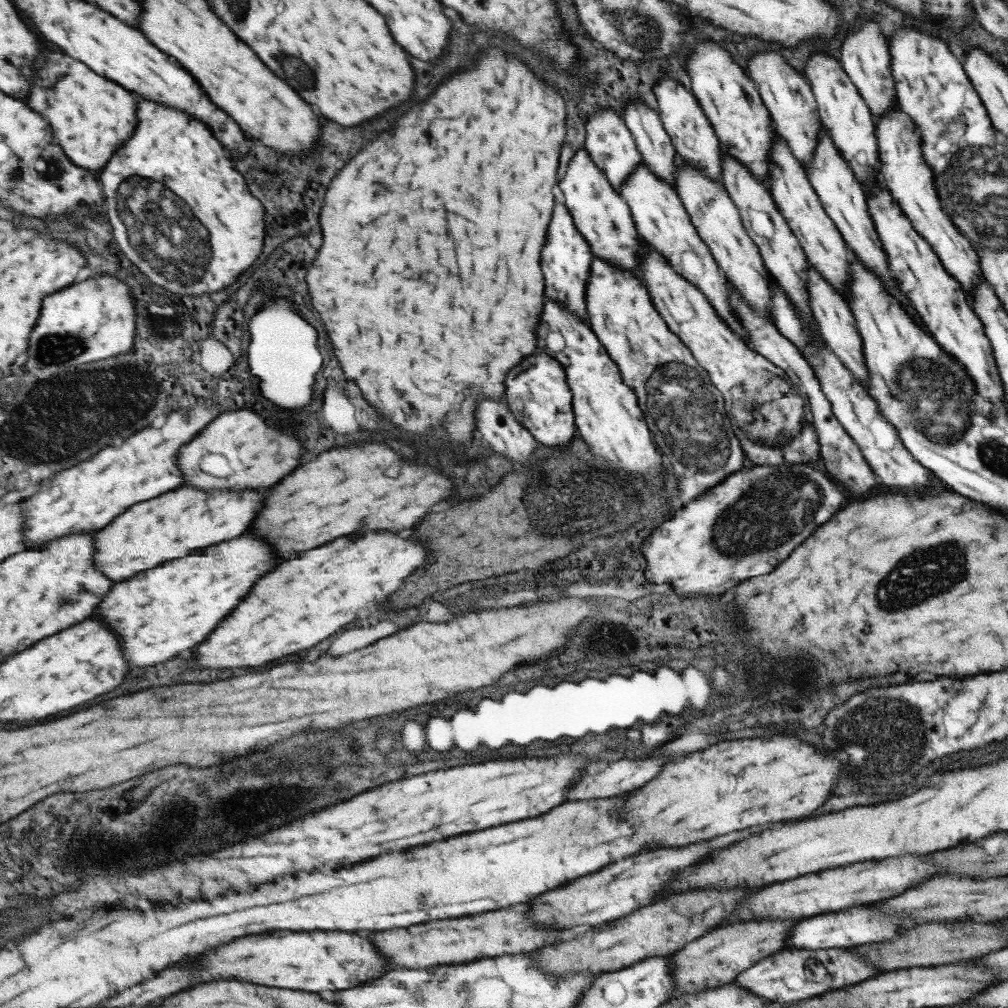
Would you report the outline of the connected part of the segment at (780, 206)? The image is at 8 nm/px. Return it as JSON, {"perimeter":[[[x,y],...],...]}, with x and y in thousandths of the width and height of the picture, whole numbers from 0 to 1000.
{"perimeter":[[[766,130],[766,144],[762,153],[762,188],[773,212],[792,238],[793,244],[804,264],[822,280],[837,297],[841,293],[841,268],[843,268],[843,250],[833,230],[826,224],[818,212],[812,194],[802,180],[800,171],[793,159],[789,159],[780,141]]]}

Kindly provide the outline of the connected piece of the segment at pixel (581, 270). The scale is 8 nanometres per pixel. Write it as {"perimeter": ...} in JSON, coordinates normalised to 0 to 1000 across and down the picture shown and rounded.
{"perimeter":[[[550,201],[547,220],[543,224],[543,242],[537,248],[537,270],[541,276],[541,296],[558,302],[561,309],[571,312],[584,321],[581,311],[581,280],[584,274],[587,250],[580,237],[573,231],[562,205]]]}

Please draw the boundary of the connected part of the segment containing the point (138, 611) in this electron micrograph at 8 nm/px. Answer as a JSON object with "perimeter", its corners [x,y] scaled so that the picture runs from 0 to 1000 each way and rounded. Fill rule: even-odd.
{"perimeter":[[[243,530],[229,538],[209,542],[203,546],[203,550],[193,550],[182,556],[166,558],[154,565],[136,569],[126,577],[114,579],[114,585],[110,585],[110,589],[102,593],[102,597],[98,599],[96,609],[102,617],[106,617],[106,621],[110,621],[122,633],[122,645],[126,645],[126,655],[132,661],[154,661],[201,637],[217,621],[217,617],[223,615],[239,599],[241,593],[245,593],[253,577],[261,573],[265,567],[269,567],[267,562],[273,562],[273,558],[275,552],[267,540],[263,542],[261,536]]]}

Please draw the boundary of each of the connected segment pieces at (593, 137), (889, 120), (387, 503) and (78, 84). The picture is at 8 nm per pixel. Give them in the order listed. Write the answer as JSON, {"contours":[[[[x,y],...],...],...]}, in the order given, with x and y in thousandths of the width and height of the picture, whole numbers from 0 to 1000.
{"contours":[[[[596,108],[587,114],[580,122],[579,146],[584,157],[589,161],[590,166],[597,170],[598,175],[605,181],[610,190],[613,190],[617,181],[632,167],[635,163],[635,153],[631,148],[628,136],[618,118],[612,111],[606,108]]],[[[890,104],[883,111],[875,113],[868,119],[868,135],[871,143],[871,166],[873,181],[882,189],[884,196],[891,202],[895,211],[904,220],[906,228],[930,253],[936,266],[951,281],[959,292],[976,276],[971,264],[971,257],[960,236],[945,224],[942,216],[937,211],[926,181],[924,166],[914,157],[912,134],[904,118],[894,111]]],[[[362,438],[348,444],[318,448],[311,458],[281,474],[281,478],[271,484],[261,510],[257,510],[247,528],[265,534],[277,550],[277,558],[281,558],[293,548],[311,546],[313,542],[350,528],[394,528],[406,524],[424,510],[428,500],[439,496],[445,486],[445,472],[436,470],[424,460],[400,460],[382,440]]],[[[57,52],[47,56],[47,69],[37,73],[33,95],[29,99],[33,109],[49,117],[62,149],[66,149],[66,155],[76,165],[96,171],[98,167],[104,167],[112,153],[134,133],[138,123],[136,103],[138,99],[116,81],[106,79],[86,63]]]]}

